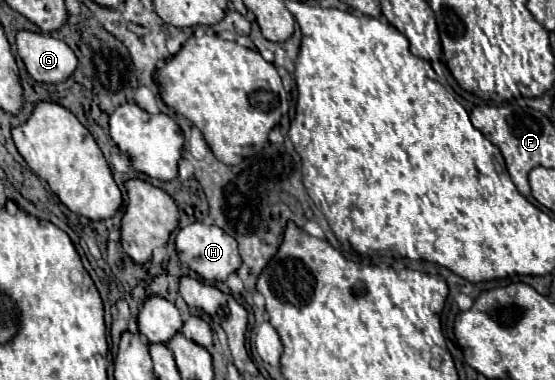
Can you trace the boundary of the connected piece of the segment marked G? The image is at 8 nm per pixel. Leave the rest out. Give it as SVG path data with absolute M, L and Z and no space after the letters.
M20 30L16 34L18 54L26 64L28 74L36 82L58 84L64 82L78 66L74 52L66 42L38 32Z

